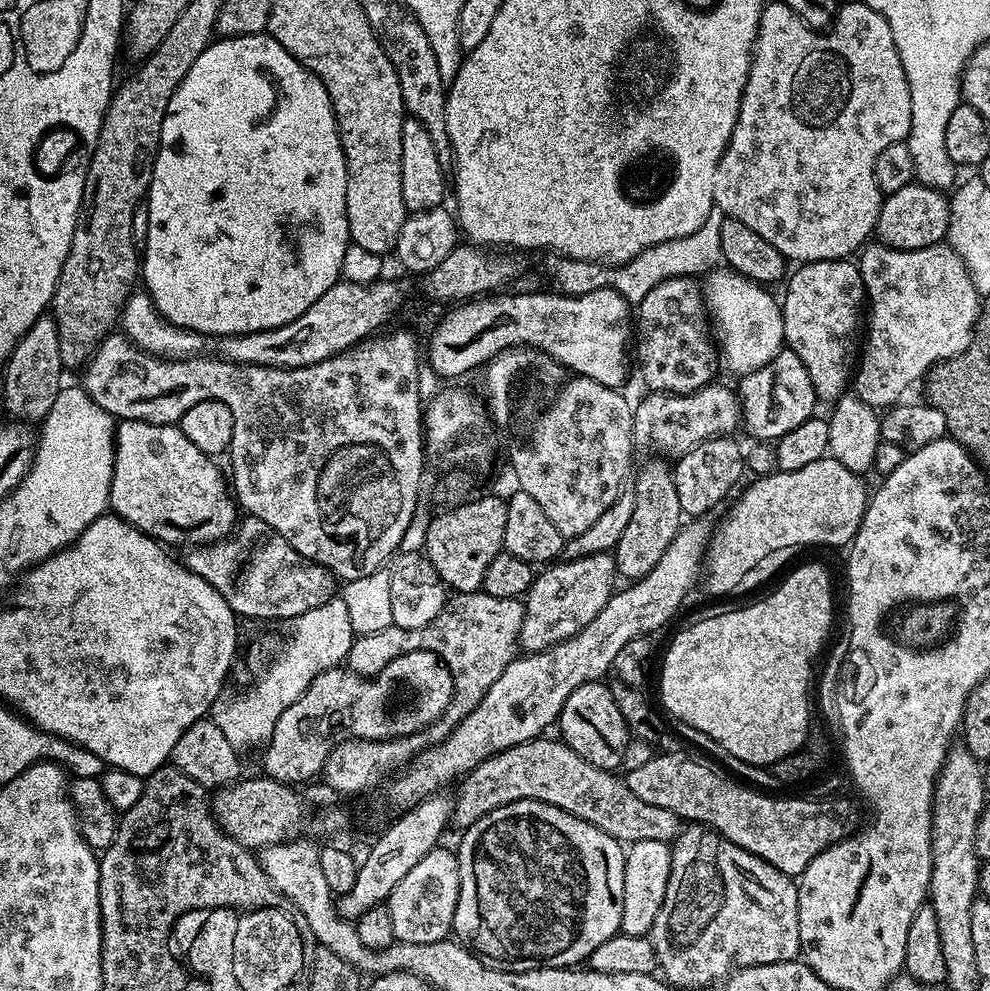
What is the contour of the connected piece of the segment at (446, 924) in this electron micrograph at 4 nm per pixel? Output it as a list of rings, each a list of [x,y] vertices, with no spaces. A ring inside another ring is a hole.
[[[437,846],[421,858],[406,873],[406,878],[394,886],[388,896],[386,907],[390,922],[394,926],[396,940],[402,944],[438,942],[449,939],[454,922],[454,910],[458,906],[458,862],[456,853],[450,847]]]

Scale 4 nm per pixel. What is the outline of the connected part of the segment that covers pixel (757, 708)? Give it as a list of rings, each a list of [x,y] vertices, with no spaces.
[[[804,564],[796,568],[769,596],[748,604],[745,608],[732,608],[729,612],[720,612],[717,616],[708,616],[689,628],[684,628],[672,640],[668,653],[664,656],[664,665],[660,668],[660,700],[664,703],[663,711],[673,721],[681,720],[688,728],[709,736],[724,752],[729,752],[736,760],[744,764],[765,764],[771,766],[777,764],[782,758],[801,751],[809,739],[808,732],[808,683],[812,680],[812,663],[816,655],[824,648],[828,640],[828,631],[832,628],[832,580],[828,572],[820,564]]]

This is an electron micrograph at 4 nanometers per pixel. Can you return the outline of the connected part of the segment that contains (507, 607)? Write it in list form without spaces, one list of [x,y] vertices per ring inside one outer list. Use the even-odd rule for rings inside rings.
[[[483,590],[457,592],[447,597],[447,603],[441,613],[422,629],[400,629],[391,626],[378,630],[376,633],[357,635],[348,651],[346,667],[349,672],[354,672],[357,676],[371,678],[378,675],[387,664],[394,662],[394,658],[398,658],[402,654],[407,652],[433,652],[440,662],[446,665],[452,676],[454,689],[452,701],[442,717],[442,724],[445,724],[445,729],[451,730],[457,728],[475,710],[478,702],[482,702],[486,690],[490,690],[490,686],[494,686],[494,682],[498,682],[502,670],[506,670],[506,666],[511,660],[517,659],[523,621],[524,605],[520,600],[490,598],[490,594],[486,594]]]

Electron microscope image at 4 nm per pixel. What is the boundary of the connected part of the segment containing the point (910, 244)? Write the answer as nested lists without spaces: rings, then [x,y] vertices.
[[[919,182],[902,186],[902,190],[887,193],[880,207],[874,233],[879,243],[898,250],[918,250],[941,243],[948,235],[950,226],[949,197],[939,188],[931,188]]]

